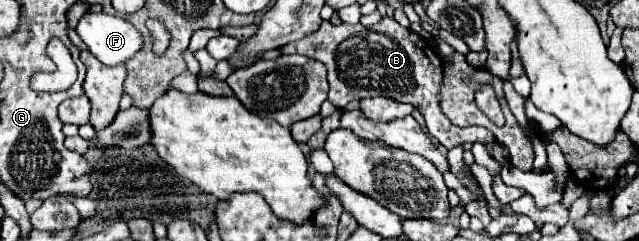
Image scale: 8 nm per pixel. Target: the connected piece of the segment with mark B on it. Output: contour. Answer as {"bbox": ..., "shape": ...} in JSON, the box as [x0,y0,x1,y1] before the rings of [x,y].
{"bbox":[282,17,494,149],"shape":[[[382,17],[382,21],[372,27],[364,27],[360,23],[342,23],[334,27],[330,21],[324,21],[316,33],[282,47],[282,51],[300,53],[326,65],[330,83],[328,101],[338,109],[344,109],[344,105],[350,101],[360,101],[364,97],[388,97],[414,105],[422,113],[428,133],[436,137],[446,149],[466,141],[480,141],[483,144],[494,141],[494,135],[484,127],[448,125],[448,117],[444,117],[440,111],[436,97],[442,83],[442,57],[430,41],[422,39],[410,29],[404,29],[392,17]]]}

